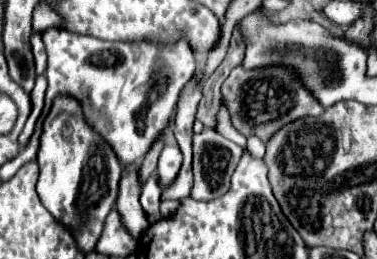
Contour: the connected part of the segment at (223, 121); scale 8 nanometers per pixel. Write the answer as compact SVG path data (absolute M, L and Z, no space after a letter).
M221 105L221 111L219 111L219 115L217 115L217 131L221 133L221 135L225 135L225 137L229 137L231 141L237 141L237 145L245 145L245 137L241 137L235 129L233 129L233 125L229 125L229 113L225 113L225 107Z

